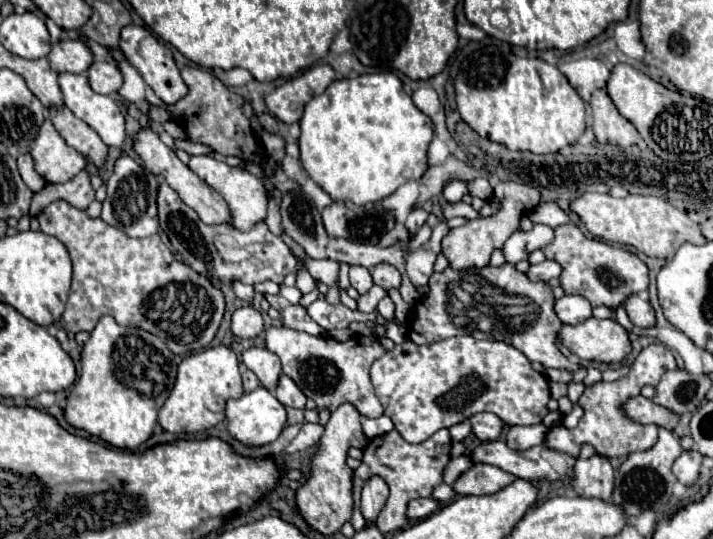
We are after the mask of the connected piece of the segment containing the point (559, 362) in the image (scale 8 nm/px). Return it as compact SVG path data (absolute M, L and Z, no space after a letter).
M513 264L467 270L445 268L443 272L433 272L427 288L425 298L413 306L407 322L407 336L415 344L431 344L451 336L473 336L479 340L507 342L531 362L541 362L545 368L565 368L571 372L579 368L555 344L557 330L563 322L553 310L555 296L551 288L545 282L531 282Z

